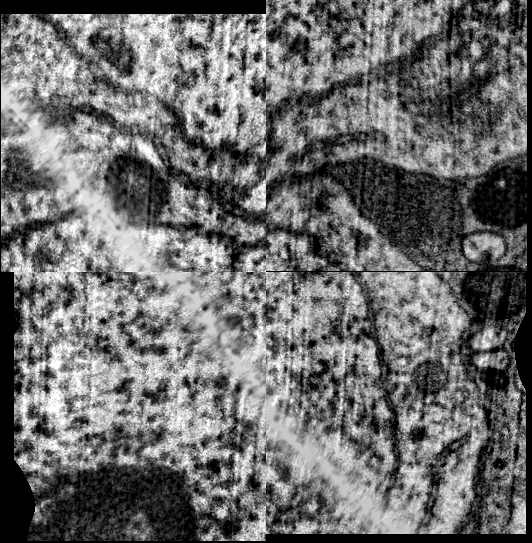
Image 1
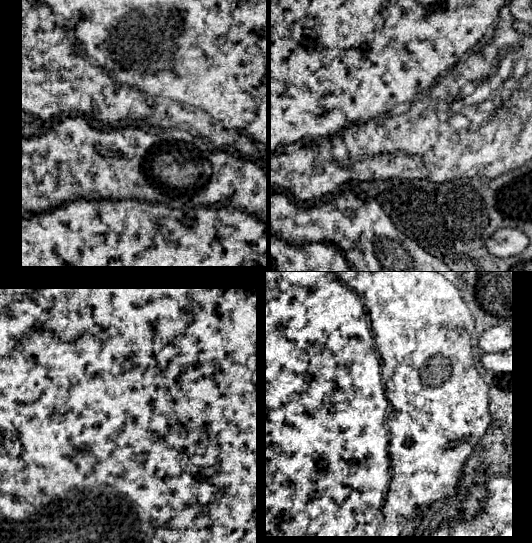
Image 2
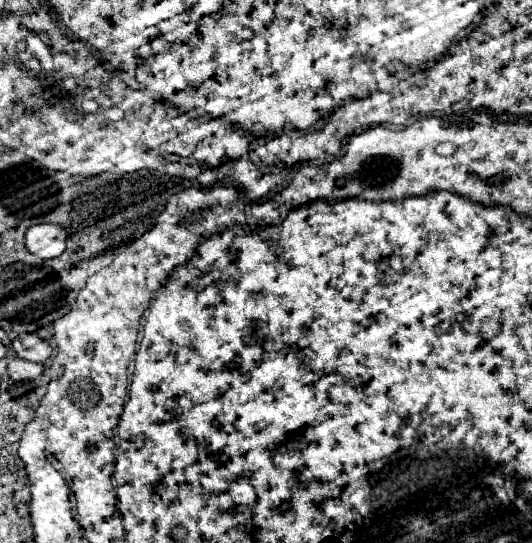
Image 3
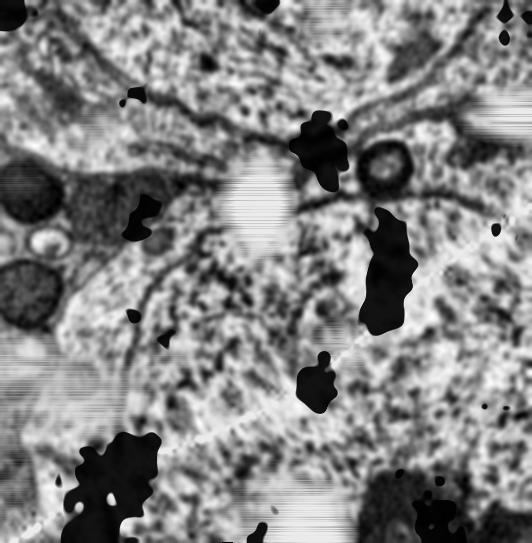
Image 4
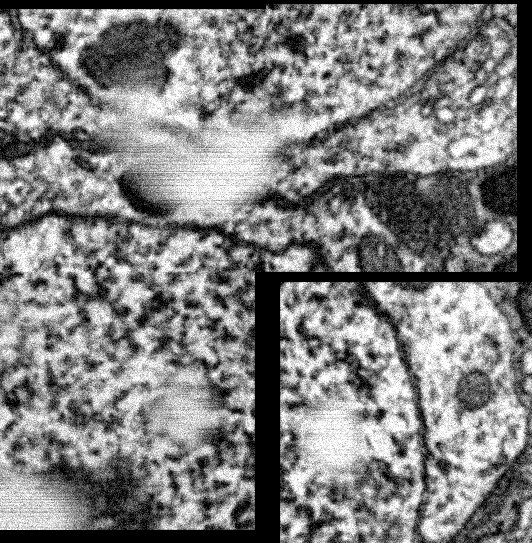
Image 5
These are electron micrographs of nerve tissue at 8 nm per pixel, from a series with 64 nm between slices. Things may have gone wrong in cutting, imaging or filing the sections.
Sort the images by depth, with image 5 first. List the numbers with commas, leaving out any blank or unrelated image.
5, 2, 4, 1, 3

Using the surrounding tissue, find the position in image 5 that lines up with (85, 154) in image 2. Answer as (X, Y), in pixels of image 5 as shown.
(65, 169)

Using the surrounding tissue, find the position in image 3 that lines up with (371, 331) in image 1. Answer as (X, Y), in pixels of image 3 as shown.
(139, 350)

